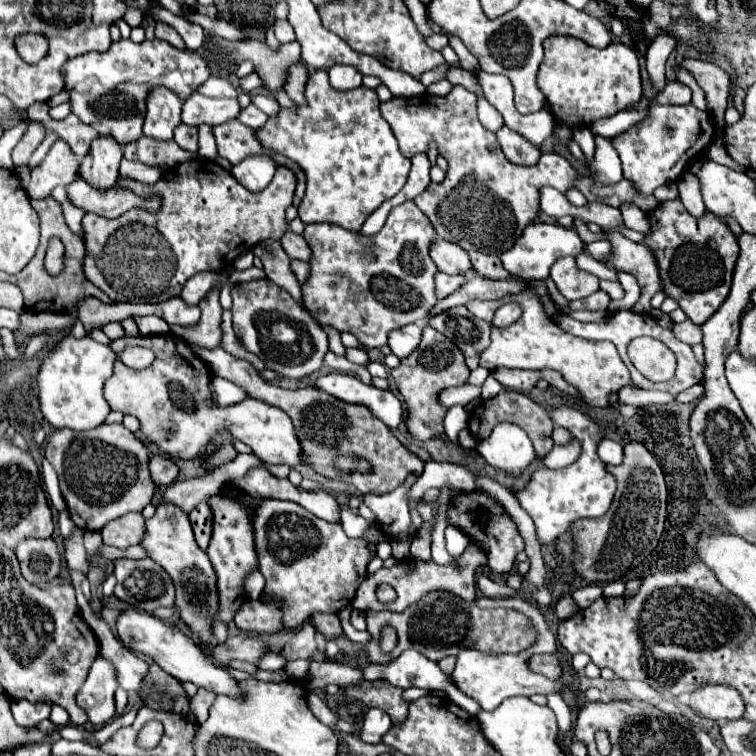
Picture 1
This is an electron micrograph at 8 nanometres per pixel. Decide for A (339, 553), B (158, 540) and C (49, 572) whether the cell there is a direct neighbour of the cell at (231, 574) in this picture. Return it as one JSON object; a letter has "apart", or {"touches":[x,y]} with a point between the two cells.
{"A":{"touches":[252,527]},"B":{"touches":[216,582]},"C":"apart"}

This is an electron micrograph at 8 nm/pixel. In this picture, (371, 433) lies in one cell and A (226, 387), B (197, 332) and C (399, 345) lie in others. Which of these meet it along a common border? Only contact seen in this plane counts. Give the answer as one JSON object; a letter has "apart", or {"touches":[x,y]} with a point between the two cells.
{"A":{"touches":[231,381]},"B":{"touches":[203,347]},"C":"apart"}

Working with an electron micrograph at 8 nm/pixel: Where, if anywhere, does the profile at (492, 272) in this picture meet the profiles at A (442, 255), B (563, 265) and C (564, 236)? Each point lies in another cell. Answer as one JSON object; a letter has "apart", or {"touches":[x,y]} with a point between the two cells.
{"A":{"touches":[470,260]},"B":"apart","C":{"touches":[506,269]}}

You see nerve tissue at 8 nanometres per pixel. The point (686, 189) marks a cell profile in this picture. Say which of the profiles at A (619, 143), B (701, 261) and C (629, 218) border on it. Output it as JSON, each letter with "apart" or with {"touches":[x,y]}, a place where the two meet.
{"A":{"touches":[680,175]},"B":{"touches":[688,210]},"C":"apart"}

